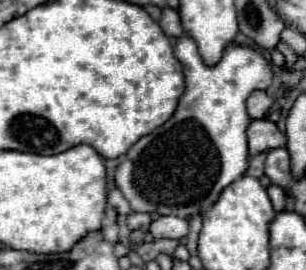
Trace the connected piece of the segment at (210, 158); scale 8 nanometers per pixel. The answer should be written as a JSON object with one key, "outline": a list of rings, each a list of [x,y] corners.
{"outline":[[[188,36],[178,40],[174,54],[184,66],[186,90],[172,118],[152,134],[142,136],[122,158],[124,162],[116,168],[116,186],[132,212],[158,212],[160,216],[190,220],[214,206],[220,192],[246,174],[250,166],[246,98],[252,90],[270,86],[272,70],[260,52],[238,44],[228,46],[216,66],[202,62],[194,40]]]}

